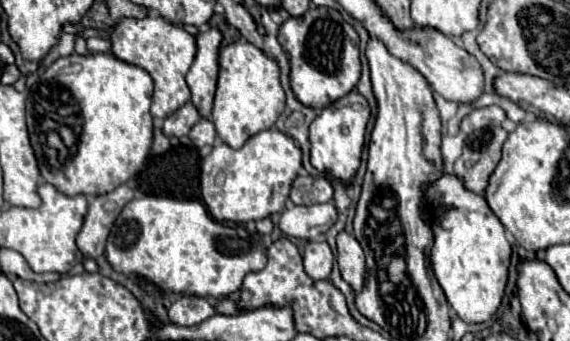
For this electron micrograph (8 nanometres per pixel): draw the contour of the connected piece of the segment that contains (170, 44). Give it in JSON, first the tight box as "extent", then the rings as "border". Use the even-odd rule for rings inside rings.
{"extent":[111,18,197,118],"border":[[[123,18],[117,26],[115,32],[111,34],[113,48],[111,52],[129,64],[135,64],[139,68],[145,68],[153,82],[155,82],[155,92],[153,92],[153,104],[151,104],[151,116],[153,118],[167,118],[175,110],[179,110],[189,98],[189,86],[185,82],[185,74],[189,72],[193,64],[193,54],[197,52],[195,48],[195,38],[185,32],[179,24],[171,24],[165,18]]]}

